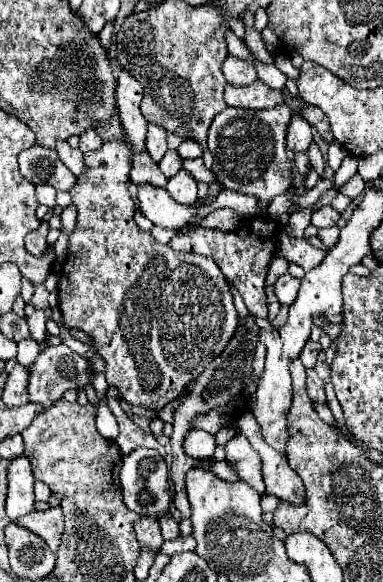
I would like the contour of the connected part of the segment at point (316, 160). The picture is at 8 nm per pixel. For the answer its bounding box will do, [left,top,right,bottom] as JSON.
[308,144,326,178]

